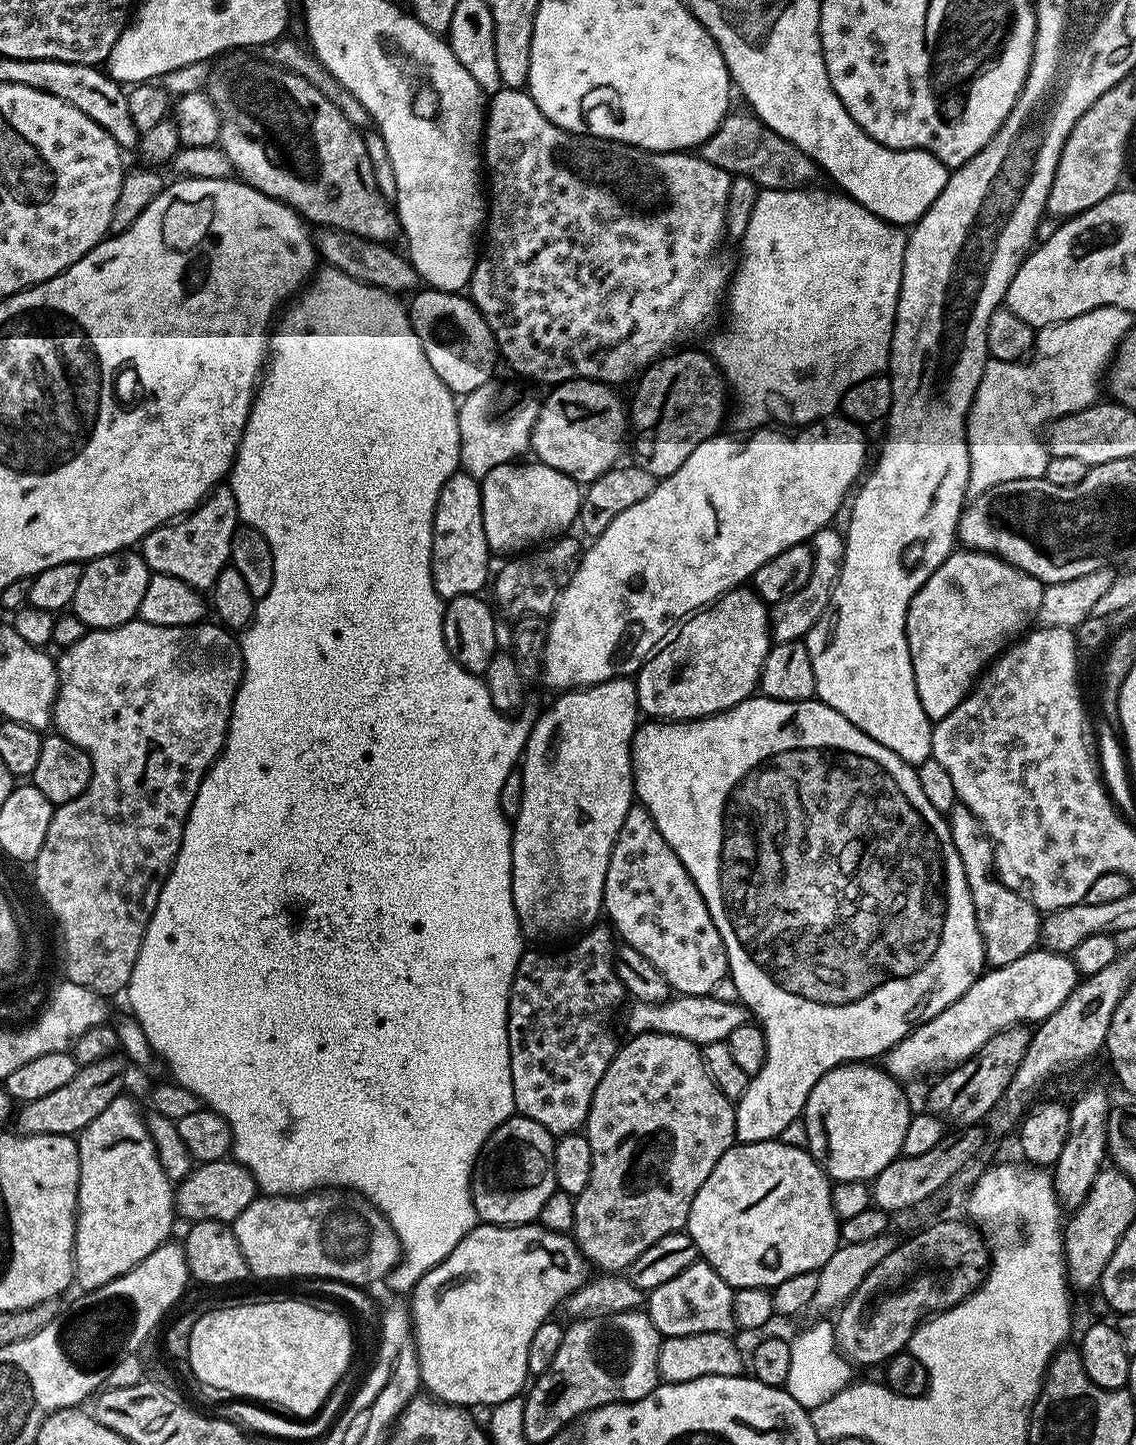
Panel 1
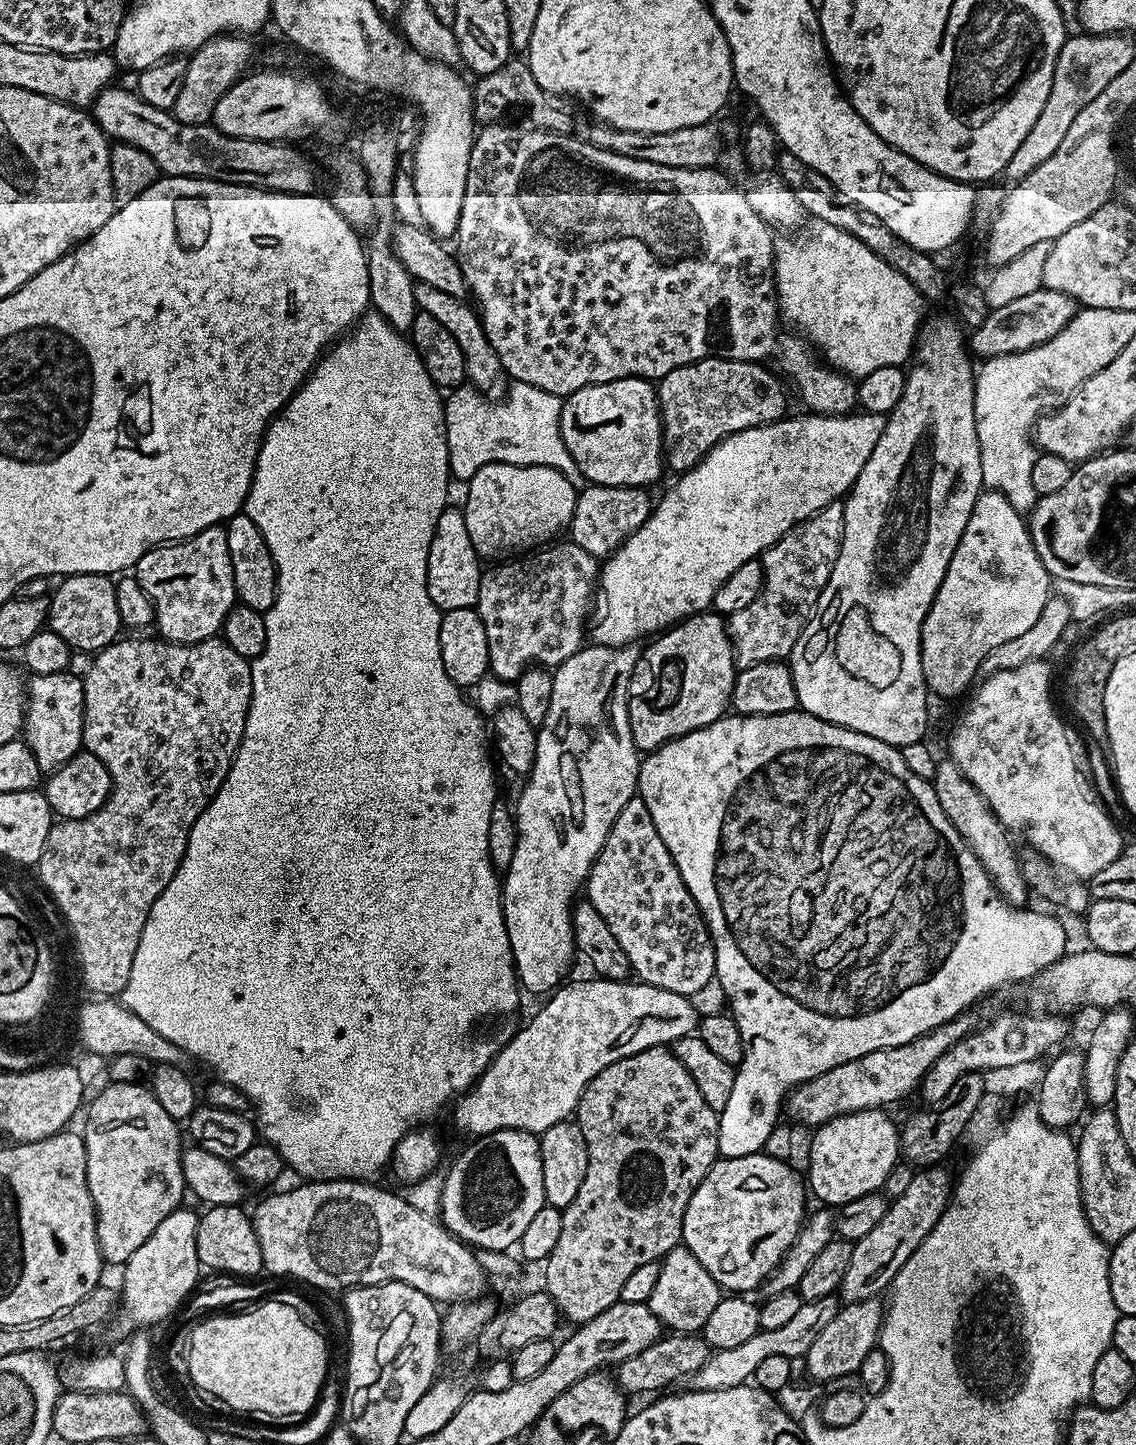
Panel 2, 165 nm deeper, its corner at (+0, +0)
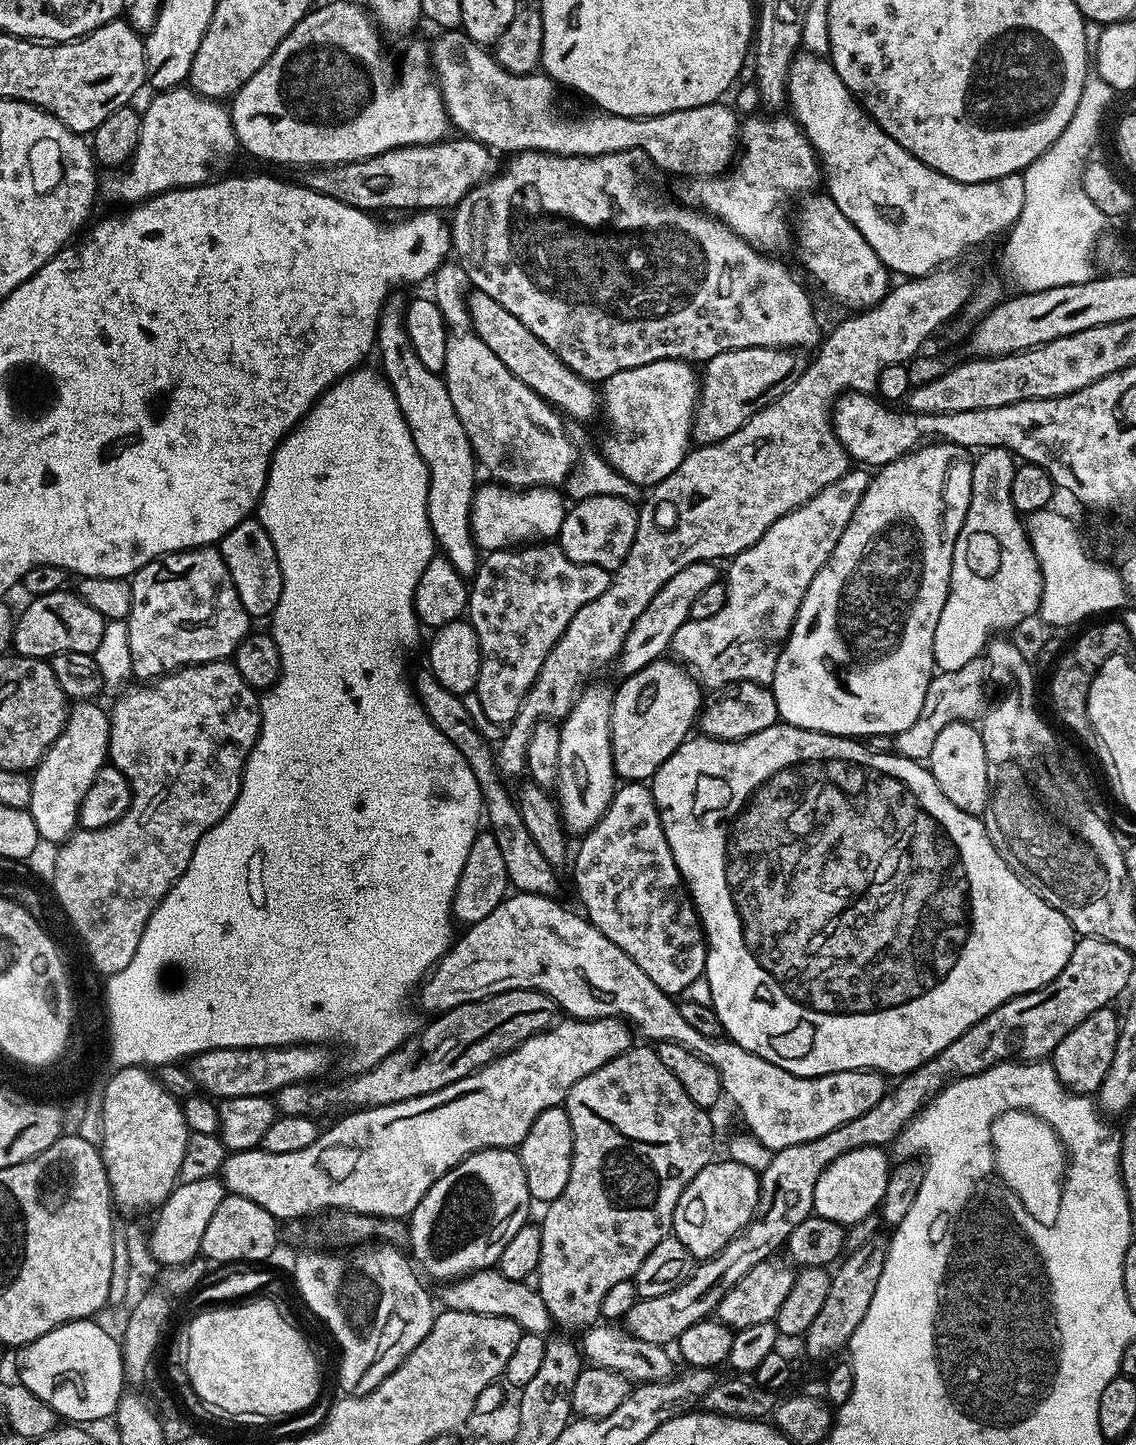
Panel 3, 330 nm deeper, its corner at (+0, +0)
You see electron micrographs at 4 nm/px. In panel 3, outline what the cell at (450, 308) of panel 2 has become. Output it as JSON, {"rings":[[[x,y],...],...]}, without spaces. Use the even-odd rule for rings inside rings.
{"rings":[[[456,330],[449,335],[442,379],[479,467],[485,468],[495,483],[546,488],[563,485],[571,476],[578,464],[578,449],[564,429],[561,413],[530,386],[518,382],[475,332]]]}

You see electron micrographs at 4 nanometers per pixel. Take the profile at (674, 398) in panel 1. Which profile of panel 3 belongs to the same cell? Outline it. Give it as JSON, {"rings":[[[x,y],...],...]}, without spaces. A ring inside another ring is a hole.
{"rings":[[[743,348],[726,350],[706,361],[700,376],[700,397],[692,419],[692,438],[697,445],[722,442],[770,402],[782,398],[808,367],[809,357],[794,348]]]}

